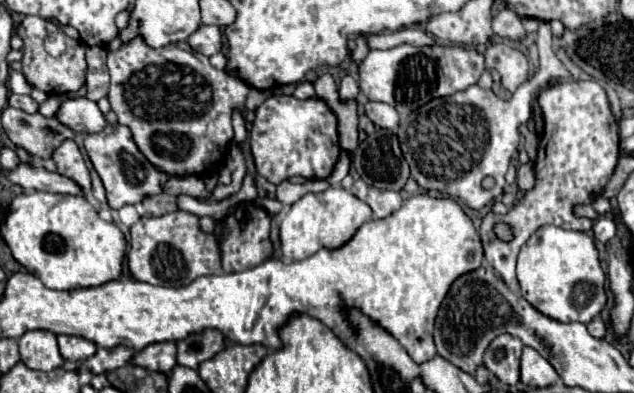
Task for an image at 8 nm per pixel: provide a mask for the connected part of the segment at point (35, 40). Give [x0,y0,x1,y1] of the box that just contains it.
[16,16,86,94]

